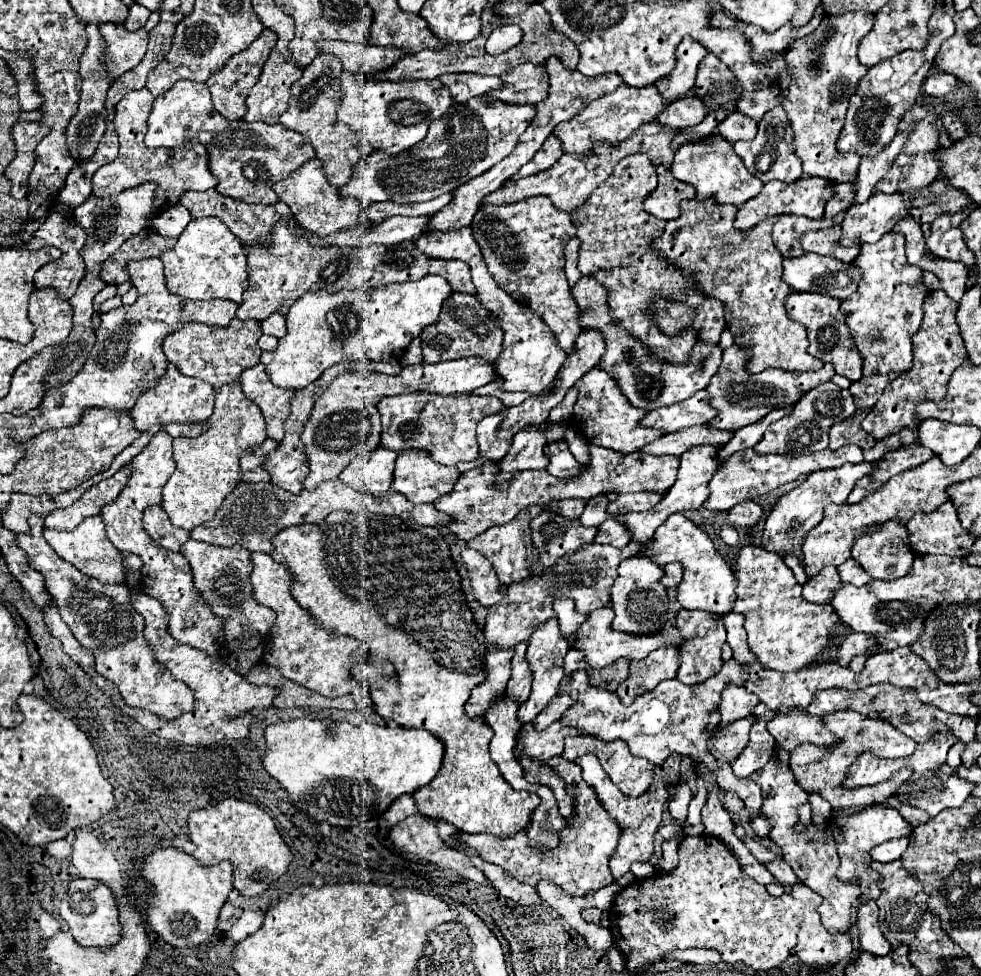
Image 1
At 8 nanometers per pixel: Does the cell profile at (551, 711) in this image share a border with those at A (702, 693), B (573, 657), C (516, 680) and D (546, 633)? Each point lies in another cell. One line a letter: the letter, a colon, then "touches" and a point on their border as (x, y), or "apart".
A: touches (569, 706)
B: apart
C: apart
D: touches (544, 707)

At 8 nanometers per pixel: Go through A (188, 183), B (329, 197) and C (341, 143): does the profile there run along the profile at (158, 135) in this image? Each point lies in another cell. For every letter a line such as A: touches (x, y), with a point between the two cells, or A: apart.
A: touches (178, 146)
B: touches (287, 176)
C: touches (301, 135)

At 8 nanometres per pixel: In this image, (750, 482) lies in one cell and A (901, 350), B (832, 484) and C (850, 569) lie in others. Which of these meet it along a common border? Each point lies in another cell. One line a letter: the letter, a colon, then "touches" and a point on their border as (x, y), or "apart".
A: touches (847, 444)
B: touches (833, 468)
C: apart

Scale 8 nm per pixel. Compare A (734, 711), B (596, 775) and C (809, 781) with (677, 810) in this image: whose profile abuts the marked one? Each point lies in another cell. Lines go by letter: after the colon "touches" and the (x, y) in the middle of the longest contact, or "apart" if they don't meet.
A: apart
B: touches (670, 793)
C: apart

